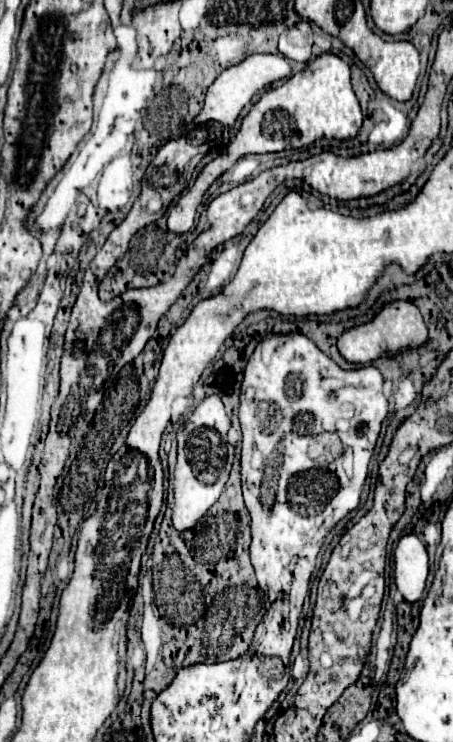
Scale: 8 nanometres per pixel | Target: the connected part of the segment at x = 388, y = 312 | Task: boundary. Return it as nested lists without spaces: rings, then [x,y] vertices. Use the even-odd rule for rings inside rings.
[[[392,302],[386,304],[374,320],[344,332],[338,338],[338,350],[352,364],[370,364],[376,358],[394,356],[398,352],[424,346],[426,342],[428,342],[428,326],[424,324],[420,310],[410,302]]]

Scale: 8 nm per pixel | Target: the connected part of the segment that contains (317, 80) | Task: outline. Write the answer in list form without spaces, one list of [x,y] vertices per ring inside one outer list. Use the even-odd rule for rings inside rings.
[[[320,54],[316,60],[308,62],[308,66],[302,72],[294,74],[288,82],[262,94],[262,98],[252,106],[252,110],[242,120],[242,126],[236,138],[228,144],[226,154],[220,154],[210,164],[206,164],[198,174],[196,184],[184,196],[180,196],[174,208],[170,208],[168,230],[188,232],[192,228],[204,192],[220,174],[224,174],[230,166],[234,166],[234,162],[240,156],[282,152],[286,150],[286,146],[302,148],[320,138],[348,140],[354,138],[360,128],[362,128],[362,110],[350,84],[348,64],[334,54]]]

